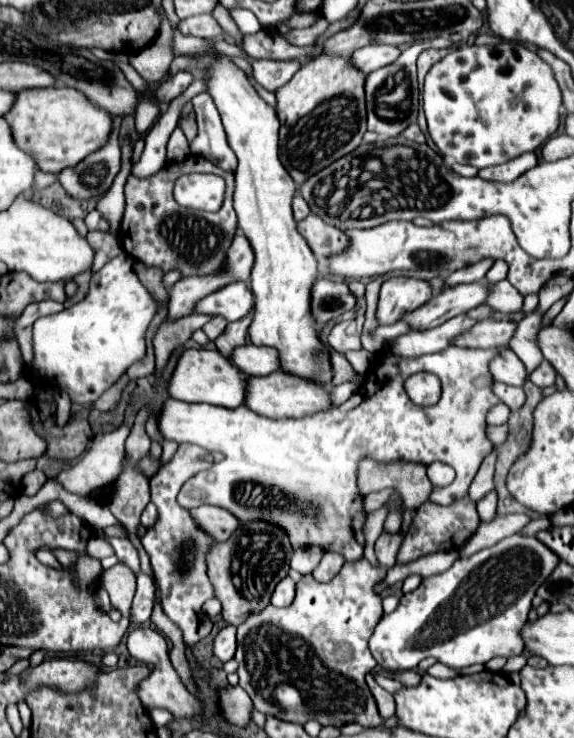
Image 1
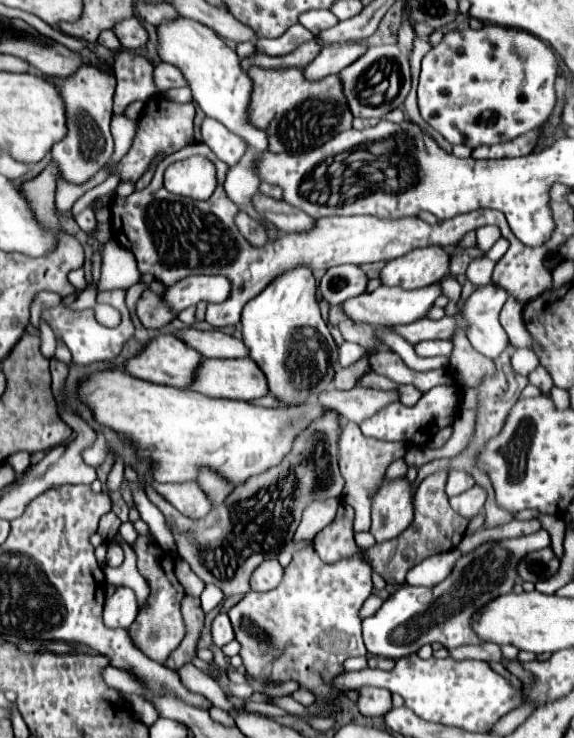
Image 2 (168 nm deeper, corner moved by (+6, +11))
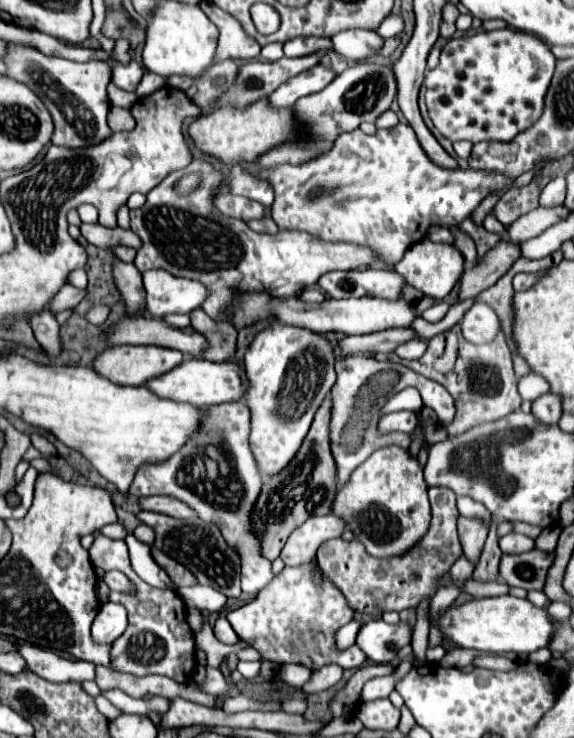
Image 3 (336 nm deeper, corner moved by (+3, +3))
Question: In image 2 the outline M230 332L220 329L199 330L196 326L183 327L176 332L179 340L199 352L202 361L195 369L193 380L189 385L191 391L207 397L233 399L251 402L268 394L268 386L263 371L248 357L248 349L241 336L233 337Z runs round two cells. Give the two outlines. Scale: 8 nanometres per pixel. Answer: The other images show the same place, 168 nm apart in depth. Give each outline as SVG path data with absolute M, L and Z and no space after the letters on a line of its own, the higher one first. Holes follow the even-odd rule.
M196 326L183 327L176 332L179 340L199 352L202 358L238 359L248 357L248 349L241 336L233 337L220 329L199 330Z
M249 357L238 359L202 358L195 369L193 380L189 385L191 391L207 397L233 399L251 402L268 394L268 386L263 371Z

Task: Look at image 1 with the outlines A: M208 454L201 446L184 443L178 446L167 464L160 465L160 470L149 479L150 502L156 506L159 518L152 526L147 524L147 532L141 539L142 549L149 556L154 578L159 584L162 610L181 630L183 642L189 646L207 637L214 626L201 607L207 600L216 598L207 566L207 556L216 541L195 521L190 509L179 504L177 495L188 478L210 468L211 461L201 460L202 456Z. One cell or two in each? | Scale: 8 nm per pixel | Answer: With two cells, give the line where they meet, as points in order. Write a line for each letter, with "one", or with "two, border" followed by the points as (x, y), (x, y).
A: one

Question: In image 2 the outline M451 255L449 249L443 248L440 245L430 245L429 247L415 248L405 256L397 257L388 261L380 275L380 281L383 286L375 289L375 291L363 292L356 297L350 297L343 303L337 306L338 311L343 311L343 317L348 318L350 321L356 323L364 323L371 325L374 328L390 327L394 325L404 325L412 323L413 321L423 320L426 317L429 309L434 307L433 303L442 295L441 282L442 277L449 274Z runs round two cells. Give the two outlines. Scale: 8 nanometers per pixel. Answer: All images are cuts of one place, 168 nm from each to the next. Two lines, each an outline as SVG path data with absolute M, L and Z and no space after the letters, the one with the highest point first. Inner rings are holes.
M440 245L415 248L405 256L388 261L380 275L382 284L415 290L439 284L449 274L451 255Z
M437 283L428 285L421 289L408 290L399 286L383 286L375 291L363 292L356 297L350 297L337 306L338 311L343 311L343 317L356 323L364 323L374 328L390 327L394 325L404 325L413 321L423 320L429 309L434 307L433 303L442 295L441 286Z

